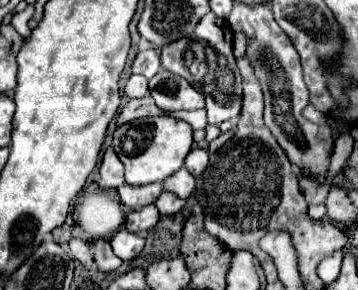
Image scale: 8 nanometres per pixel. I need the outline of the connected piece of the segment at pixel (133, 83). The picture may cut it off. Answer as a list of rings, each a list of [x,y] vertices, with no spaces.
[[[133,74],[133,76],[127,80],[127,84],[125,84],[125,94],[127,94],[129,98],[143,98],[143,96],[147,96],[147,94],[149,94],[147,78]]]

